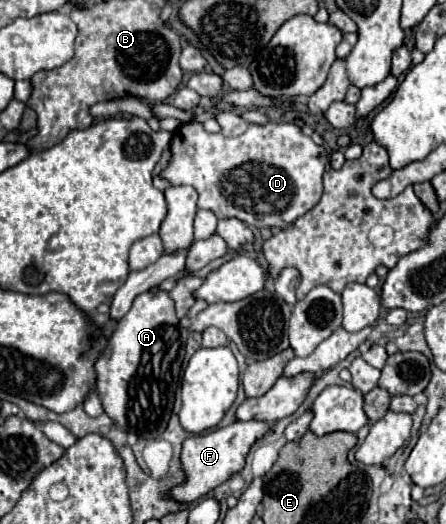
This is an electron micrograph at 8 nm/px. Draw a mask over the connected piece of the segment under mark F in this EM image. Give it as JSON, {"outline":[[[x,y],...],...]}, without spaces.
{"outline":[[[235,421],[233,425],[215,429],[207,435],[193,435],[185,439],[183,451],[181,451],[181,463],[187,473],[187,483],[181,487],[175,487],[171,491],[171,497],[181,503],[191,503],[203,495],[207,495],[217,485],[225,483],[233,473],[239,473],[245,467],[245,457],[251,449],[251,445],[267,435],[271,431],[271,423],[267,421]]]}

